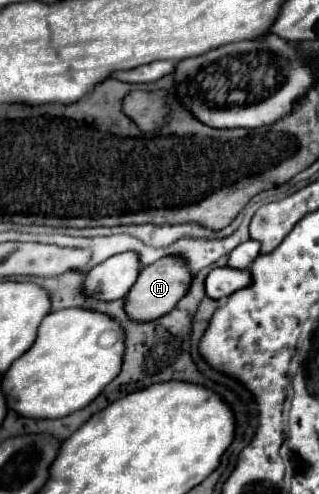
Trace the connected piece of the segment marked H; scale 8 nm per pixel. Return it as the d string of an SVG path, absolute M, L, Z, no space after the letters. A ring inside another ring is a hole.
M162 257L140 271L138 281L132 285L132 289L126 295L128 301L124 309L134 321L158 319L176 307L180 297L184 297L184 293L188 291L190 283L192 283L192 273L188 269L188 263L182 257Z

